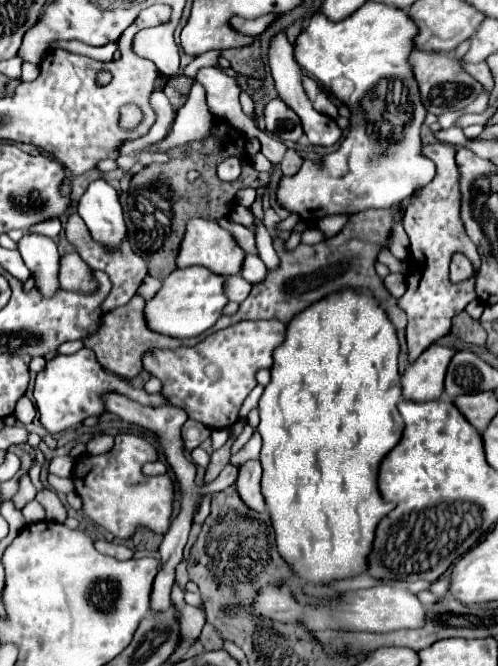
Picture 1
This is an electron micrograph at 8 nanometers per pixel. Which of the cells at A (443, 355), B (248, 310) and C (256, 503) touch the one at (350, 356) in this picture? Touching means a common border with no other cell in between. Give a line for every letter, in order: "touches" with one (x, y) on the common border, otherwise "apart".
A: touches (401, 386)
B: touches (338, 291)
C: touches (260, 484)

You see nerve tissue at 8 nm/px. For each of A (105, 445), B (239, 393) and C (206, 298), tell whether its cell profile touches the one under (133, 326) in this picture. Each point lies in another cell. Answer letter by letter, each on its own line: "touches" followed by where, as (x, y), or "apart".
A: apart
B: touches (156, 348)
C: touches (153, 329)

